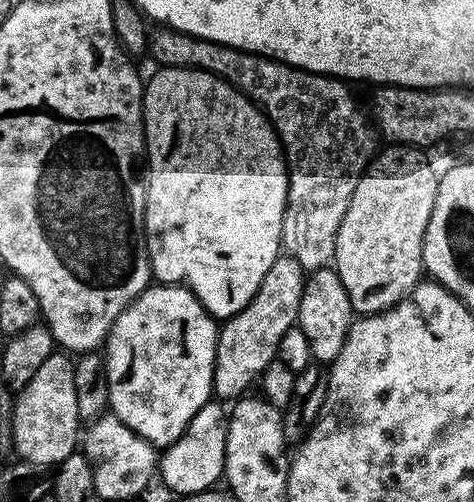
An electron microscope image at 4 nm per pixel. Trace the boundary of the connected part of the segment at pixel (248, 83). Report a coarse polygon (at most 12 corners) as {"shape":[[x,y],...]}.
{"shape":[[175,29],[149,34],[167,69],[245,93],[278,135],[282,249],[333,262],[375,156],[345,80]]}

